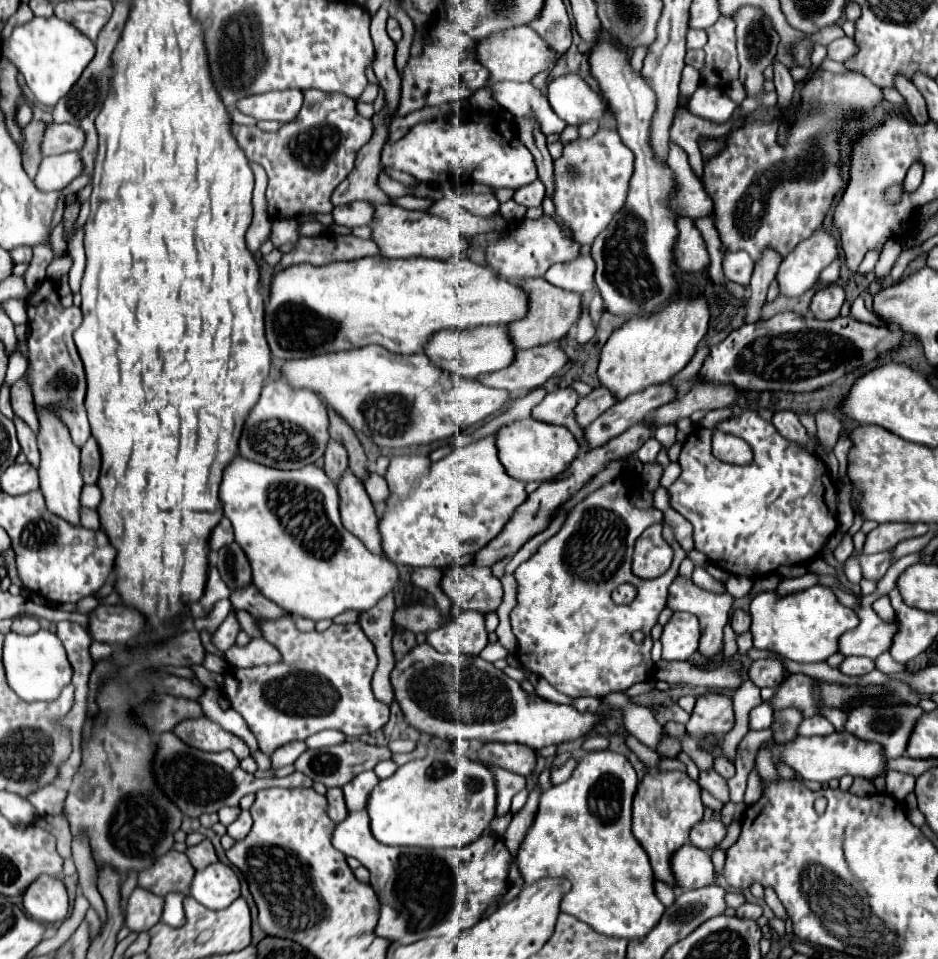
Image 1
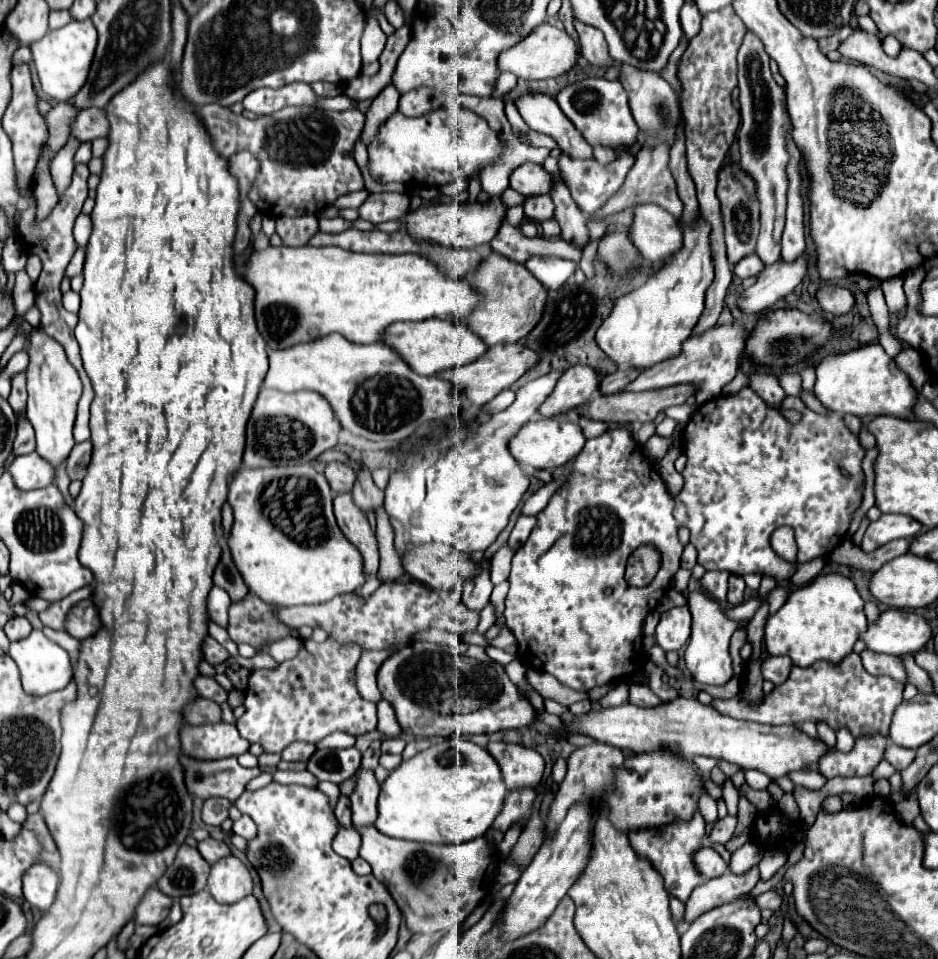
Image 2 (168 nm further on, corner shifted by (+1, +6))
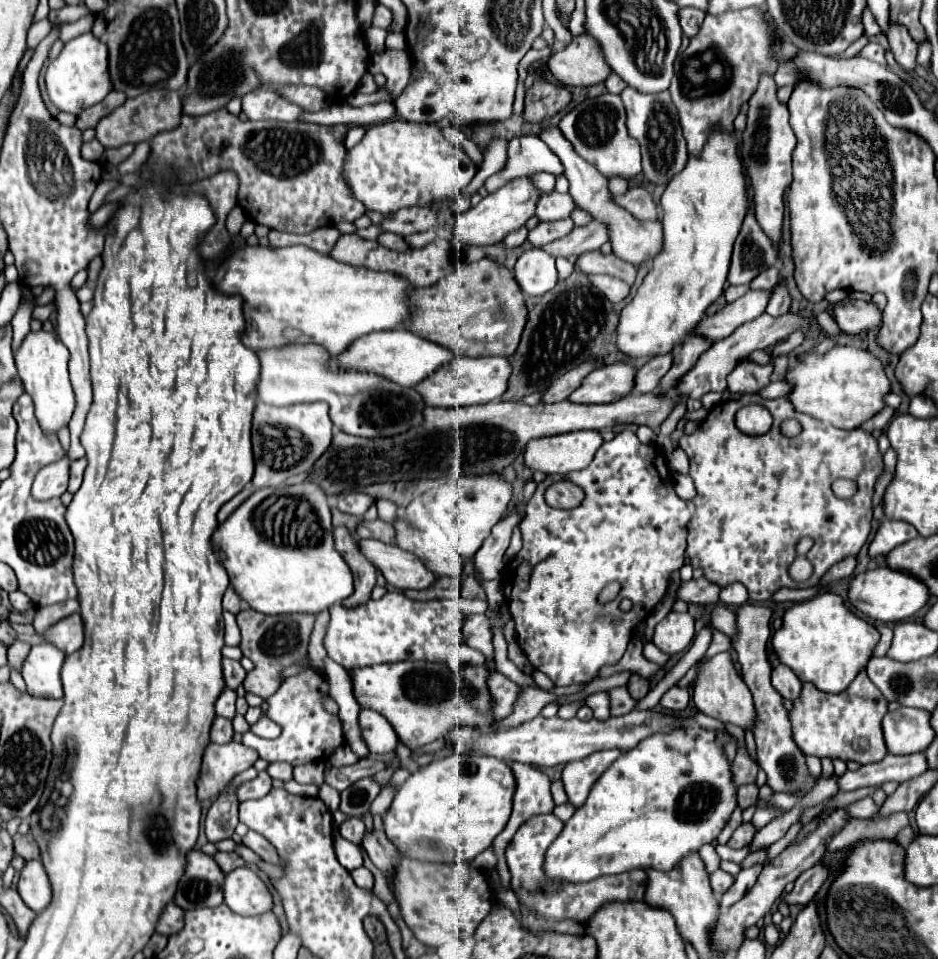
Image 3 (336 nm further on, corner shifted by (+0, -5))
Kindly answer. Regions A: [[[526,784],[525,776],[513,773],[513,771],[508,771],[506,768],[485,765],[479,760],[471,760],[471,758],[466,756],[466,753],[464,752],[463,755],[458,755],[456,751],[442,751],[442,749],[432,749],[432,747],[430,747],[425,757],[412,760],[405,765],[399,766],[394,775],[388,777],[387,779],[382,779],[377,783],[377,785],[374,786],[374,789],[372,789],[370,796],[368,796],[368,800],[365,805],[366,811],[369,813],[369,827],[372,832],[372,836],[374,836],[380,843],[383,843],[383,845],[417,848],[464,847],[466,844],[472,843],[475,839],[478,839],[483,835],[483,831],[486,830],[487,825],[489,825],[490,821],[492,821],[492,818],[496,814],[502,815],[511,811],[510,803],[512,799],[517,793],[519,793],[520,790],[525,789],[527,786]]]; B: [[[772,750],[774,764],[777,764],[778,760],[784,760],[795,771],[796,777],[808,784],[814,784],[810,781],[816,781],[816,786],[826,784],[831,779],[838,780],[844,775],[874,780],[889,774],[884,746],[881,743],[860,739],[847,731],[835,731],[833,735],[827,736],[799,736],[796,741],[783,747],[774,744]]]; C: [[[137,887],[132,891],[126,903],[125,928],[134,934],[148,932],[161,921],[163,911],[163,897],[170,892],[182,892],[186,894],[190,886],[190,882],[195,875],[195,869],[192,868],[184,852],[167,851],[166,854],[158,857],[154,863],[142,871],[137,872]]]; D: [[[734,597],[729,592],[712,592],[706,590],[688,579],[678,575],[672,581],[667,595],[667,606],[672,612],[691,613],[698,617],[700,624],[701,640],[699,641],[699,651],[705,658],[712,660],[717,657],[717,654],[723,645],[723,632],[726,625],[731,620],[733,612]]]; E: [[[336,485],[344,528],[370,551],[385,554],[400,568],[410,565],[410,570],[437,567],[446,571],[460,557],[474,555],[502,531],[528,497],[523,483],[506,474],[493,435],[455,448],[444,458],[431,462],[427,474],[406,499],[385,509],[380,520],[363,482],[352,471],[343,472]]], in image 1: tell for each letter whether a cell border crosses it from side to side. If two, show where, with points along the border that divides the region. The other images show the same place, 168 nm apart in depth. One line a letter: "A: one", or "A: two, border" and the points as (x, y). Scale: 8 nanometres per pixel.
A: two, border (488, 765), (487, 768), (494, 781), (496, 813)
B: one
C: two, border (138, 886), (150, 890), (162, 898)
D: one
E: two, border (379, 520), (377, 522), (377, 531), (380, 535), (380, 546), (383, 553)

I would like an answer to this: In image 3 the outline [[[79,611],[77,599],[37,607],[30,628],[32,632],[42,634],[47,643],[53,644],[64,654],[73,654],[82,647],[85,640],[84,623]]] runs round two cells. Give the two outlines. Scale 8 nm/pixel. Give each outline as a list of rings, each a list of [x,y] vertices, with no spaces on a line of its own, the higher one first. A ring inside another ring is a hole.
[[[71,599],[53,606],[37,607],[30,628],[32,632],[44,635],[46,630],[57,624],[59,620],[70,616],[70,614],[79,613],[79,611],[80,604],[77,599]]]
[[[80,613],[66,616],[46,630],[43,637],[47,643],[53,644],[64,654],[77,652],[85,640],[82,616],[80,616]]]

